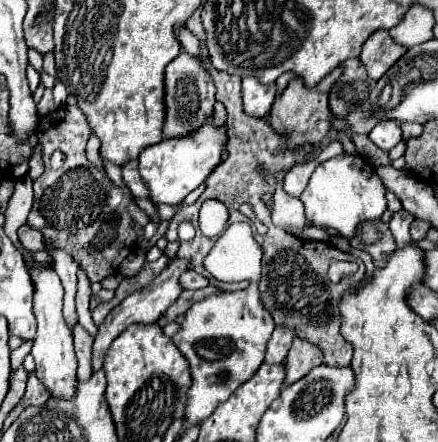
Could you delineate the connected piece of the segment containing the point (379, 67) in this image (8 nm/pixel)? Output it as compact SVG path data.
M379 29L363 43L361 61L363 61L369 77L377 81L385 75L385 71L391 65L395 65L405 55L405 51L407 49L403 45L399 45L391 39L389 31Z

